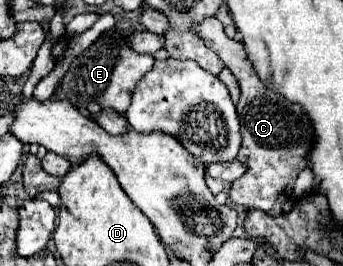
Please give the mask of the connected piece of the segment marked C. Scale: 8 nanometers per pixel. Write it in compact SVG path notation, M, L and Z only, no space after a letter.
M205 17L203 21L195 23L191 29L199 37L203 37L203 41L209 49L213 49L219 55L219 59L235 75L235 79L239 81L239 87L241 87L241 101L237 105L237 113L239 113L239 121L241 121L243 145L239 149L237 159L241 163L245 163L247 171L243 177L233 181L229 199L231 199L231 203L241 205L245 209L261 209L271 217L283 215L281 207L291 197L297 175L307 167L305 155L311 147L313 127L309 127L301 107L293 107L291 103L285 103L285 99L281 99L279 95L269 91L257 79L251 63L247 61L247 55L245 55L241 43L225 35L223 25L217 17L209 17L209 19Z

